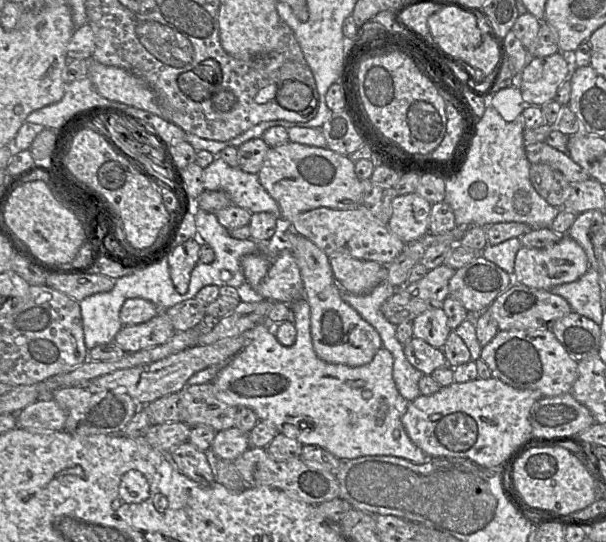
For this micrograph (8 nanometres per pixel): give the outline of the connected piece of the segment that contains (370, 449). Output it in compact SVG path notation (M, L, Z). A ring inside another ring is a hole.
M302 297L288 305L291 307L290 319L297 332L295 343L286 347L277 340L274 325L266 320L257 324L244 333L245 347L213 380L216 396L229 405L252 409L259 421L274 426L278 433L296 439L303 445L319 445L340 460L386 455L404 458L416 464L428 462L431 458L411 441L402 423L409 401L399 393L393 379L392 353L382 346L371 362L357 367L325 362L318 357L313 347L307 299Z

